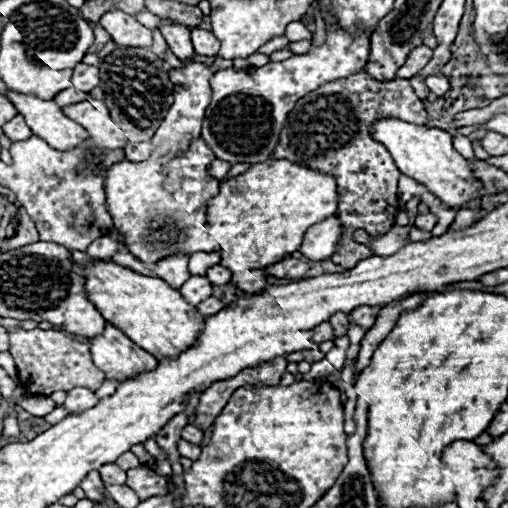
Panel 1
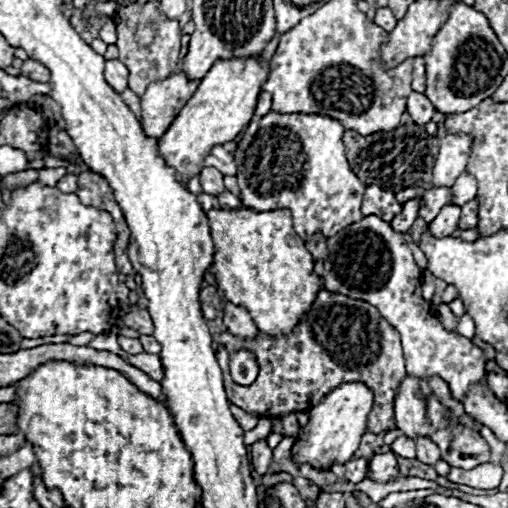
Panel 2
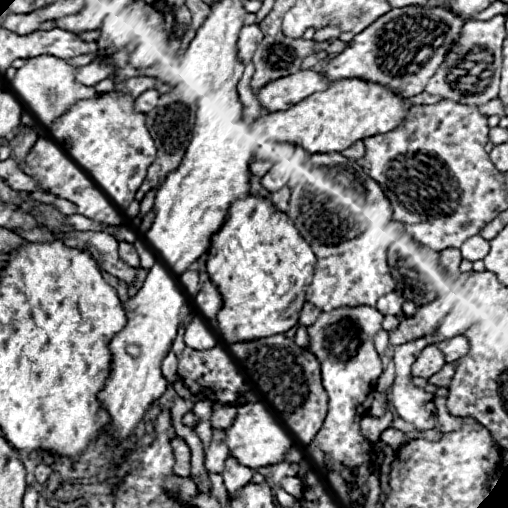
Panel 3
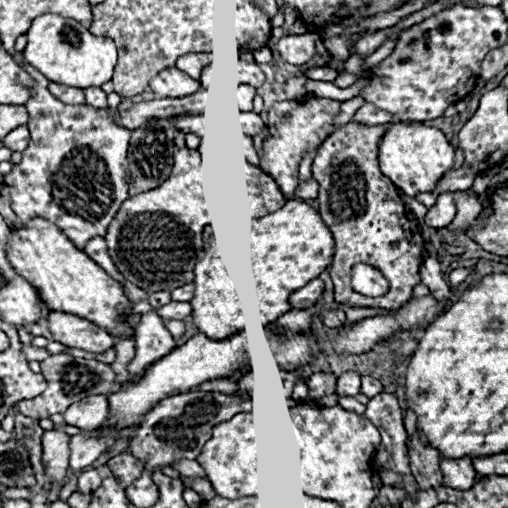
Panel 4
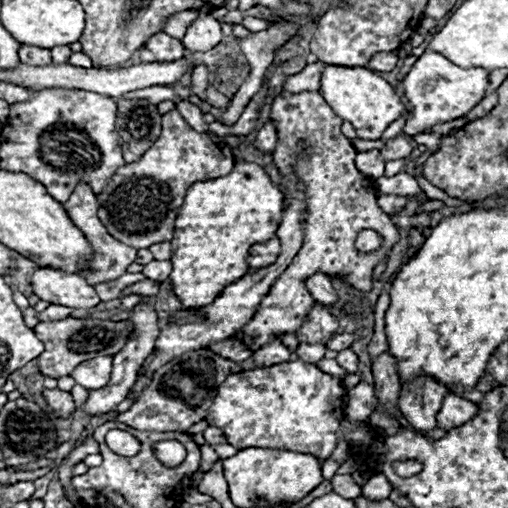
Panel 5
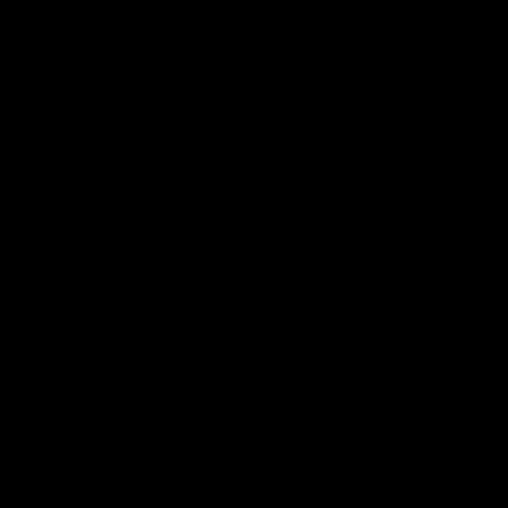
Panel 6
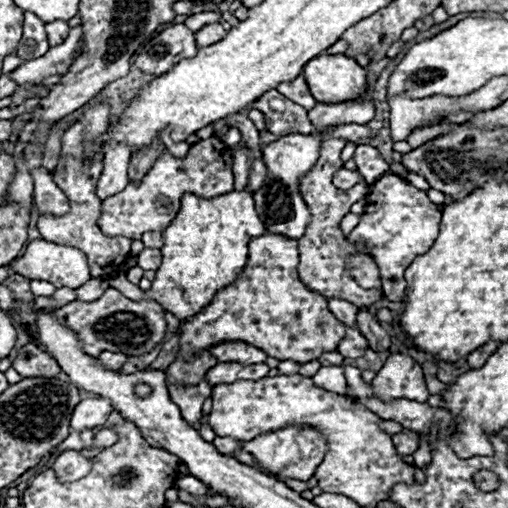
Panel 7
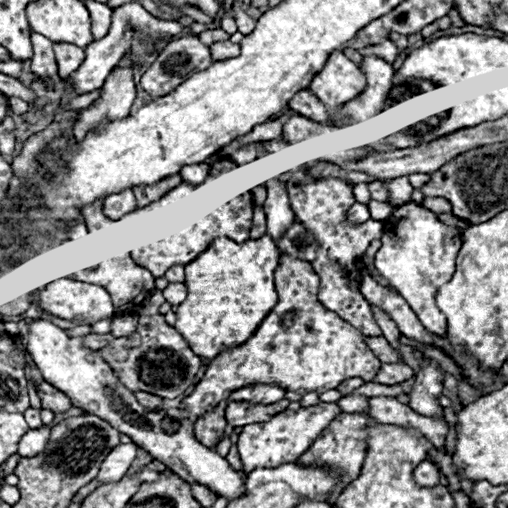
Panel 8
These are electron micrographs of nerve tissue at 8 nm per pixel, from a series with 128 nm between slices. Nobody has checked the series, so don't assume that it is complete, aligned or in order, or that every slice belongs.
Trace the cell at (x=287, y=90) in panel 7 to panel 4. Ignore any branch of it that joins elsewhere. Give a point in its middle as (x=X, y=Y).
(x=368, y=116)

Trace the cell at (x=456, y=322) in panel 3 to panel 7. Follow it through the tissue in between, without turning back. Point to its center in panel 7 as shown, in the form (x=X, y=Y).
(x=177, y=41)

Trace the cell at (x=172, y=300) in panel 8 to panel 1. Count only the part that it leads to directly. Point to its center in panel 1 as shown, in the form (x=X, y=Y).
(x=196, y=289)

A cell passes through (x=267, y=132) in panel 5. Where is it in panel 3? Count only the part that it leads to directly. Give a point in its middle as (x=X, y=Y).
(x=310, y=312)

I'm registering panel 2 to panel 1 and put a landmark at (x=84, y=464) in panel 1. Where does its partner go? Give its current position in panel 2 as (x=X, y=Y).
(x=47, y=69)

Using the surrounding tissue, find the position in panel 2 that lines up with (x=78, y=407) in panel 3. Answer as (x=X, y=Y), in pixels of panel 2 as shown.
(x=186, y=494)

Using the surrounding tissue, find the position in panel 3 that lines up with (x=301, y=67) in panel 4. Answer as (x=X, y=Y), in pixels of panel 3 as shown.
(x=389, y=418)

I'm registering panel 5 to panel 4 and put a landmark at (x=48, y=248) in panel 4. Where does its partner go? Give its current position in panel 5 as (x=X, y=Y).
(x=35, y=212)

